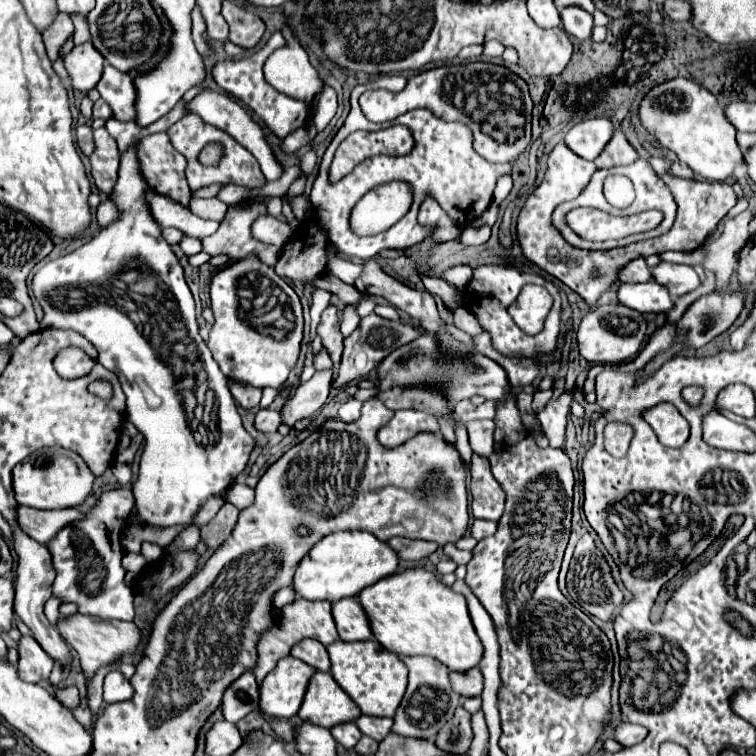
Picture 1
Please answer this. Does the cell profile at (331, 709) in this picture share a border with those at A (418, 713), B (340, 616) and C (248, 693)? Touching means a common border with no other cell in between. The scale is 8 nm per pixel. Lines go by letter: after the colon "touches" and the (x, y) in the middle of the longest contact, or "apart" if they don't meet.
A: apart
B: apart
C: apart

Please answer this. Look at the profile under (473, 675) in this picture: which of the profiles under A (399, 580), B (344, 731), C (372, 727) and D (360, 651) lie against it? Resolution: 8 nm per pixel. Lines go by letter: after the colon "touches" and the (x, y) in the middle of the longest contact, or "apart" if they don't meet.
A: touches (463, 671)
B: apart
C: apart
D: apart

